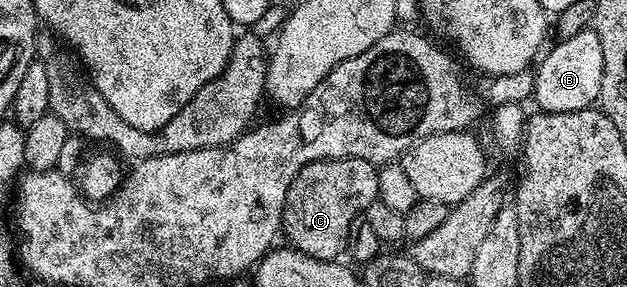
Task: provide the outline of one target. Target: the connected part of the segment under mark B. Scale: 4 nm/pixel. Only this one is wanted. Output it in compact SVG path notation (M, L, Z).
M581 29L574 33L574 37L553 44L543 52L534 67L536 80L532 99L537 103L535 106L550 113L570 113L593 106L602 89L602 41L598 41L598 33L595 29Z

